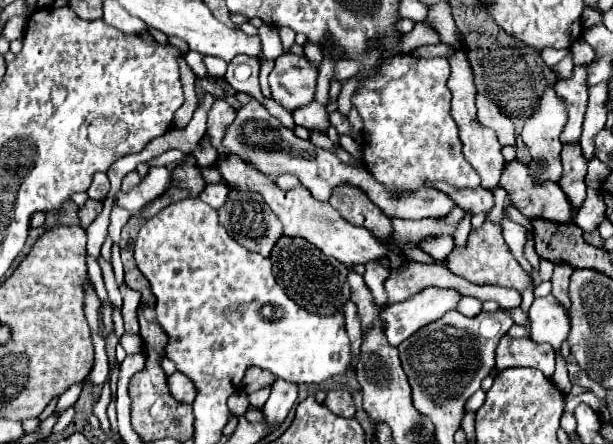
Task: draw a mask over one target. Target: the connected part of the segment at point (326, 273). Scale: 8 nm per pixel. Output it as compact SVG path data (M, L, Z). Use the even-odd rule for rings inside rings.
M280 237L270 255L274 277L284 293L302 309L318 315L344 313L340 311L346 301L350 301L350 285L348 285L348 267L334 257L324 257L320 249L308 245L308 241L300 241L300 237Z

